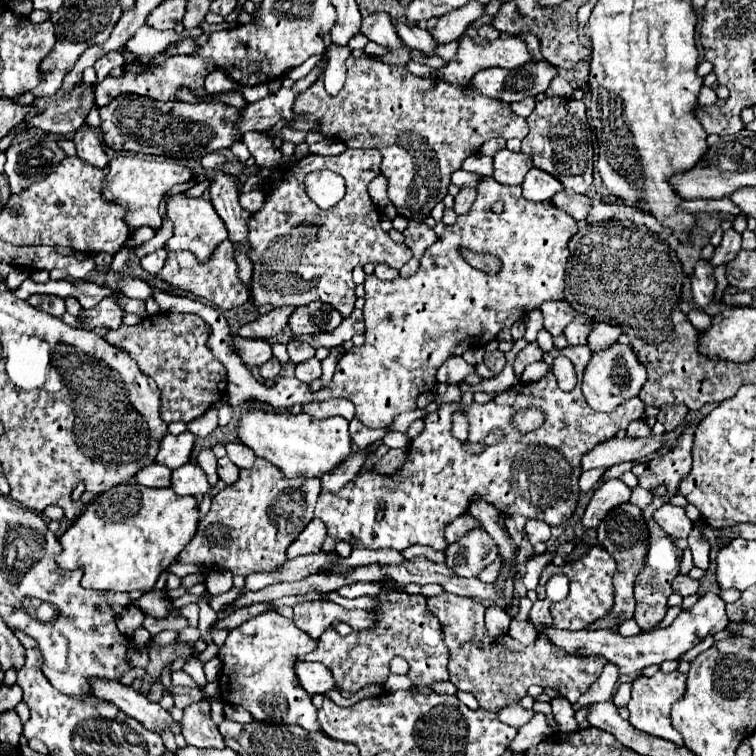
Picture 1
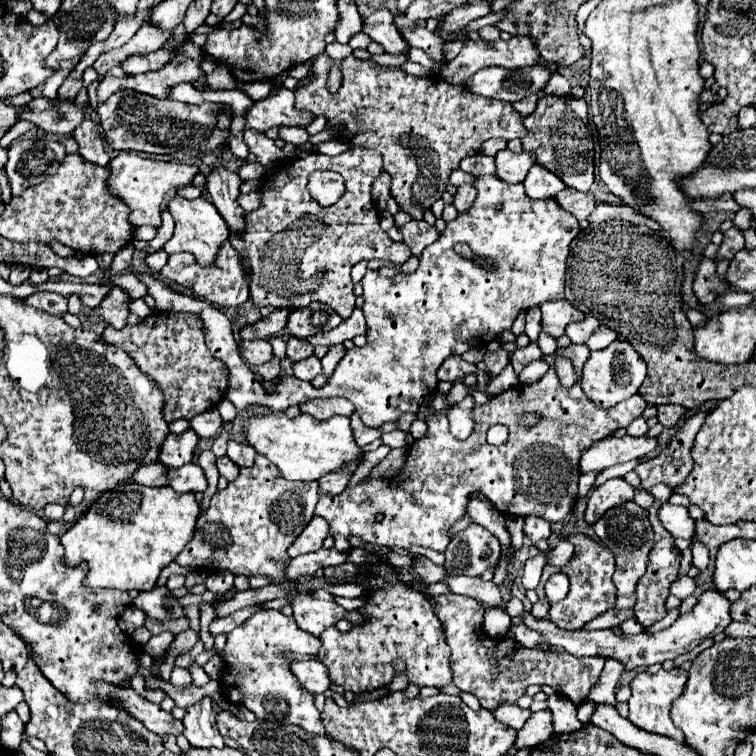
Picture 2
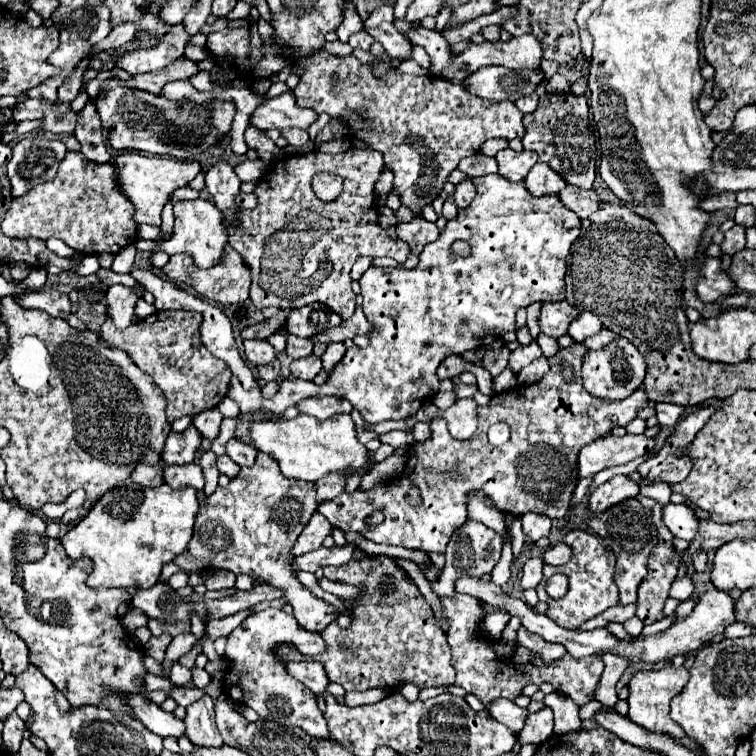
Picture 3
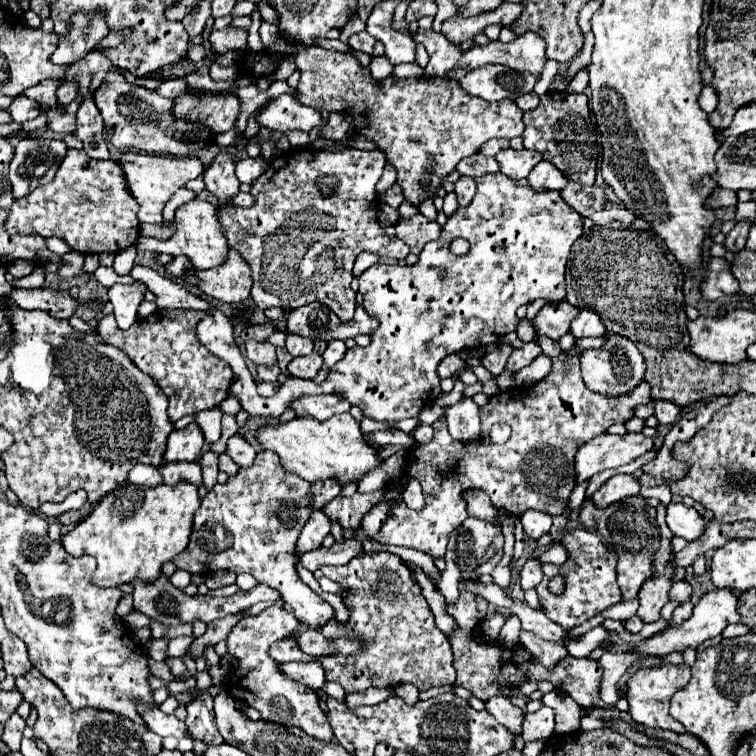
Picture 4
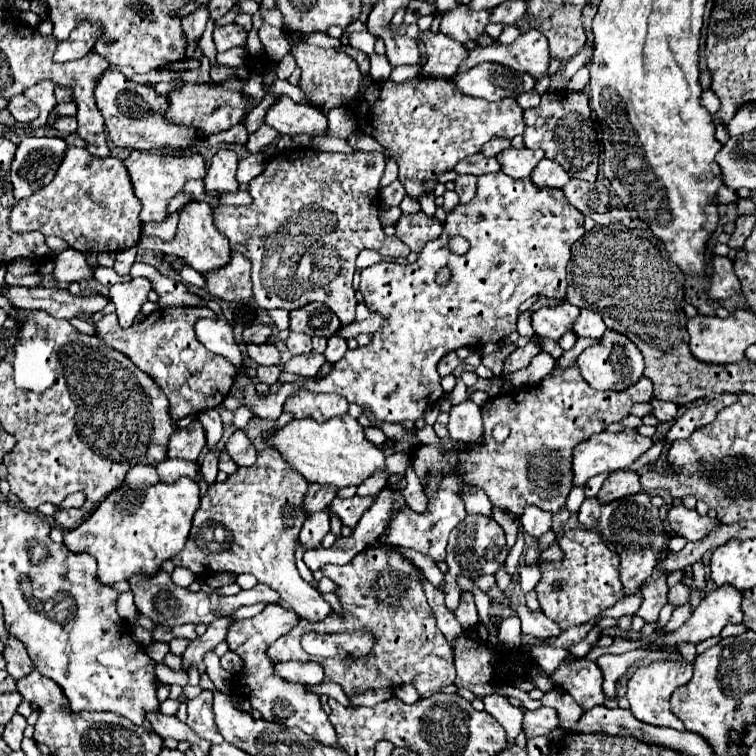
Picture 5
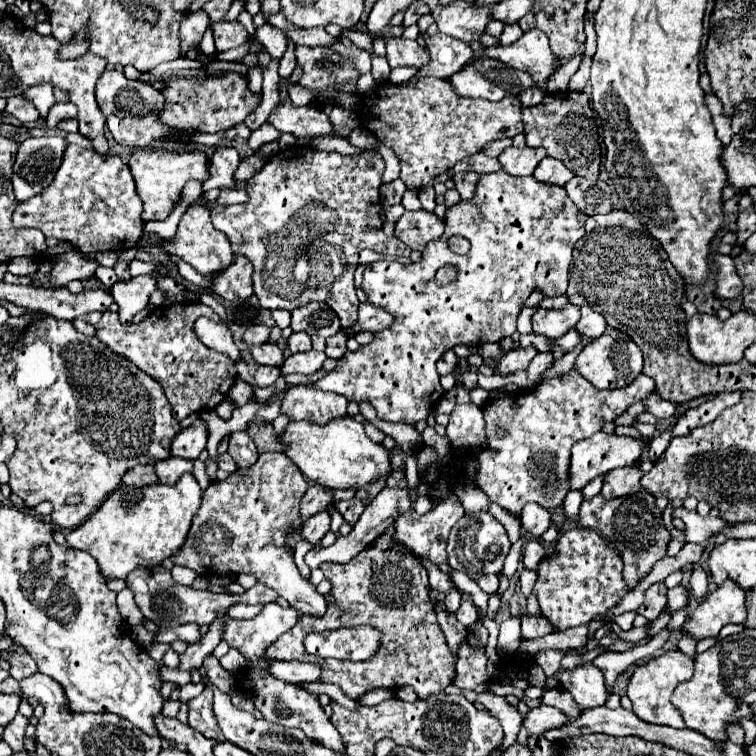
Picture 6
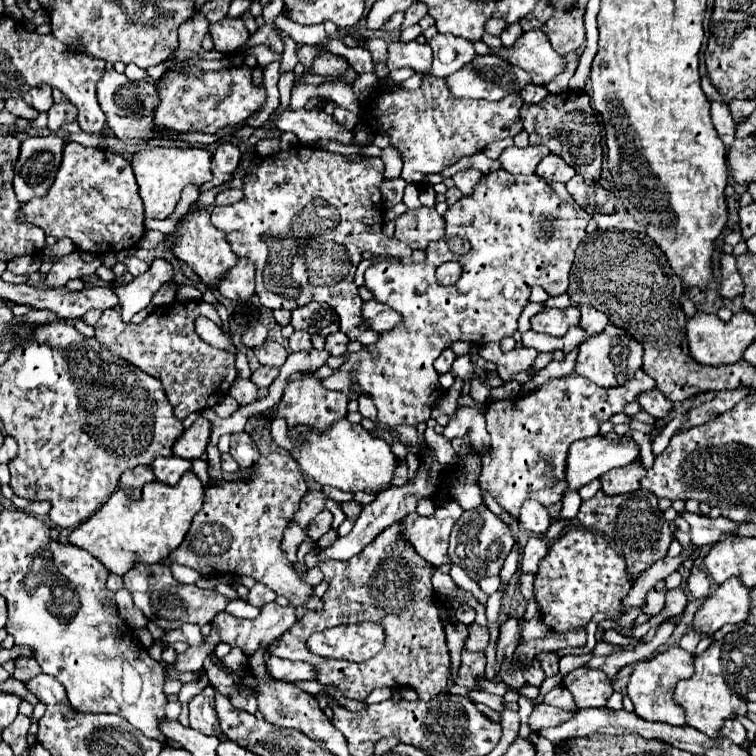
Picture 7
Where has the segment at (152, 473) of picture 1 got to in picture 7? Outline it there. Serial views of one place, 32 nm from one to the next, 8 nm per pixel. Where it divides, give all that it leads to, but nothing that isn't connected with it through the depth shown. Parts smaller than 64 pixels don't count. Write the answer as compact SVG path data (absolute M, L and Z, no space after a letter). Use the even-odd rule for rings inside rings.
M140 466L140 468L132 468L128 472L124 472L120 476L120 486L122 488L136 488L136 486L142 486L142 484L148 484L154 480L154 474L148 466Z

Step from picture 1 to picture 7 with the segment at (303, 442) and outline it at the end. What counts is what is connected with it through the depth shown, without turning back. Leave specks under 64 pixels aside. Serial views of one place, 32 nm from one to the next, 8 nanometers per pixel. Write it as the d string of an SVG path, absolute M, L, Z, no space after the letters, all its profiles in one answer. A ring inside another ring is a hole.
M348 420L336 422L332 428L324 432L310 432L308 428L296 428L288 432L290 440L294 440L294 450L290 452L294 460L300 464L300 468L314 478L318 484L330 484L344 492L368 492L368 494L380 494L388 490L394 478L394 470L398 466L398 456L392 452L392 446L384 438L370 436L360 424L350 424ZM304 432L306 444L300 446L296 442L296 436Z

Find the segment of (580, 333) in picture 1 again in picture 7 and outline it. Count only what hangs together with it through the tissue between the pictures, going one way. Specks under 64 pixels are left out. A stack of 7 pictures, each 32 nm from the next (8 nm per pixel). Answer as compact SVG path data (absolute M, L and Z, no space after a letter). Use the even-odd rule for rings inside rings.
M582 304L582 306L580 306L580 312L582 312L580 326L582 326L588 334L598 334L598 332L602 332L602 328L608 324L606 312L596 310L596 308L590 306L590 304Z

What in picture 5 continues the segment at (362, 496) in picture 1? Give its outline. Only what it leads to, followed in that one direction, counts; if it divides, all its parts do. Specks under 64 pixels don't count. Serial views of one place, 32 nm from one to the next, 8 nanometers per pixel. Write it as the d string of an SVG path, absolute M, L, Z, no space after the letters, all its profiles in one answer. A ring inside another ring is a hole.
M572 366L566 372L558 372L558 376L545 377L536 388L522 388L490 398L482 408L482 446L470 450L458 448L450 440L446 426L436 422L434 430L444 444L444 450L436 444L426 444L418 446L412 454L414 470L428 496L428 510L424 514L416 514L410 508L400 510L380 540L422 552L434 562L444 562L449 534L466 516L462 498L458 496L462 484L482 488L492 504L514 516L520 516L526 504L536 504L552 514L558 512L572 490L572 448L580 440L588 440L592 434L602 432L608 424L620 422L632 404L648 402L652 388L652 380L642 376L634 386L622 392L598 392L582 378L579 368ZM496 422L510 426L506 442L492 440L490 432ZM352 496L352 498L334 498L332 504L328 506L328 512L334 512L342 518L342 524L344 526L350 526L354 528L356 522L360 520L360 516L364 514L364 510L372 504L374 496L366 496L366 498L360 498L360 496Z

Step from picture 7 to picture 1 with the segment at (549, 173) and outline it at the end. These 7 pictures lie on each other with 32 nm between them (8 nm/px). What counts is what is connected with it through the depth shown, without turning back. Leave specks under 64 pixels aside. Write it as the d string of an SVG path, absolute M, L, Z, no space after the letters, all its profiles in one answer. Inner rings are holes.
M532 168L522 182L522 190L524 190L524 198L534 202L544 202L550 200L556 192L564 190L564 186L552 174L540 168Z

